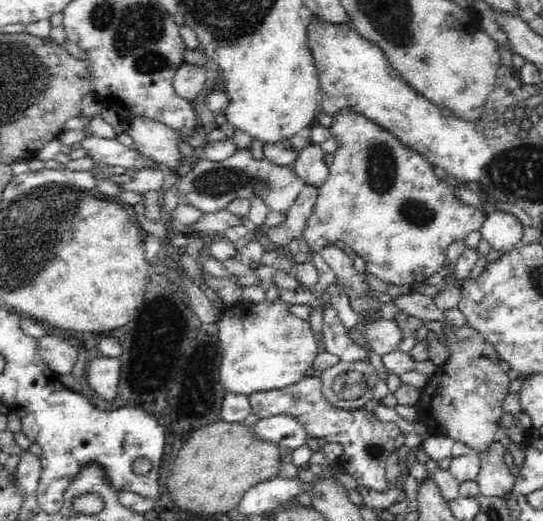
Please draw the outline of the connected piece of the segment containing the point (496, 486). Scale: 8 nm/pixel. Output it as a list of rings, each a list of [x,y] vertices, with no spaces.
[[[496,440],[485,452],[479,452],[481,466],[476,481],[478,489],[483,496],[497,496],[506,498],[509,496],[516,480],[516,476],[509,471],[505,463],[507,449]]]

